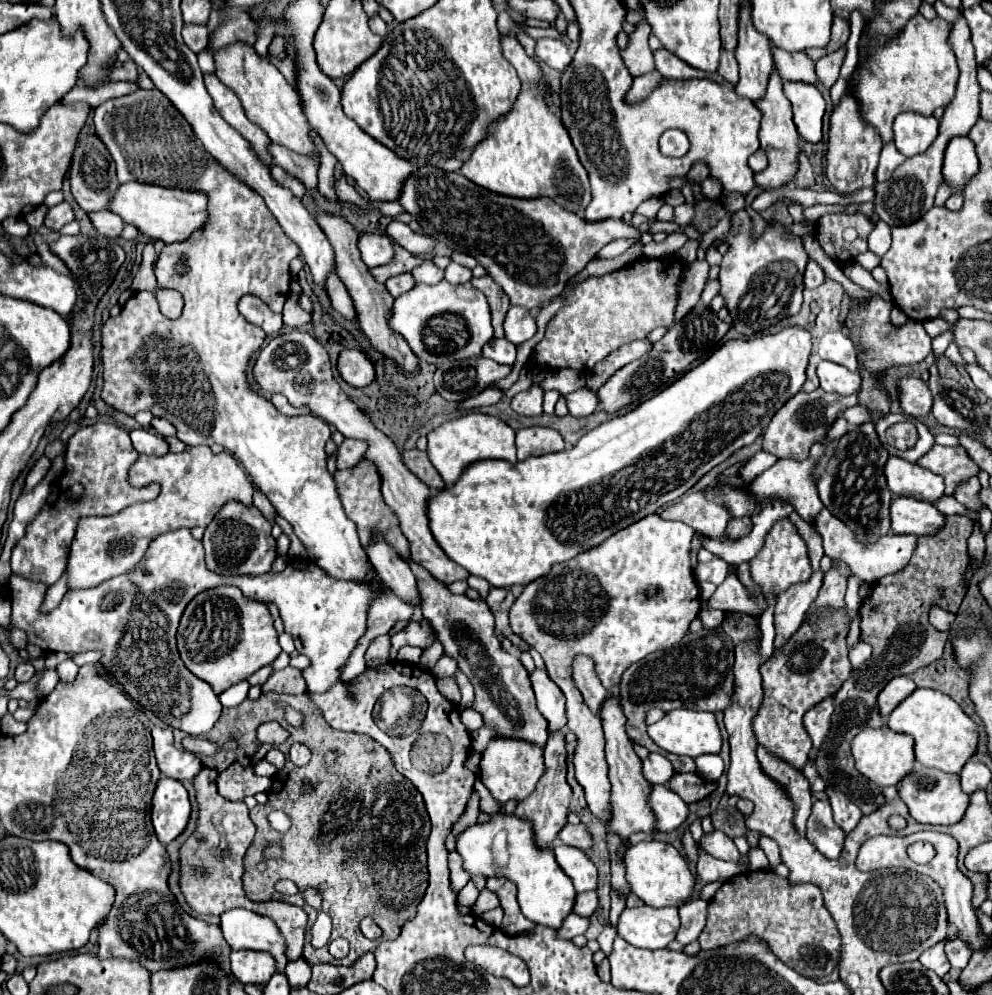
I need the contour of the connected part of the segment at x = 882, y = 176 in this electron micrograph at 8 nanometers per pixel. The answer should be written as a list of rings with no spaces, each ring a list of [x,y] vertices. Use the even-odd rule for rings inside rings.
[[[889,142],[882,148],[880,152],[880,164],[876,169],[876,182],[886,182],[892,178],[892,174],[900,164],[906,162],[906,156],[902,156],[898,152],[898,148],[894,148],[894,142]]]

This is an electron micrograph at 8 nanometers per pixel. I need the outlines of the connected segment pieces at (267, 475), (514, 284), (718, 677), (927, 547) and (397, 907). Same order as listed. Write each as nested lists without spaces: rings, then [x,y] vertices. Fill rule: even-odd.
[[[138,90],[100,104],[94,110],[94,124],[96,134],[116,162],[120,182],[136,180],[166,188],[192,188],[208,196],[208,218],[204,228],[192,232],[184,242],[166,244],[154,268],[162,288],[174,288],[182,294],[184,310],[180,318],[168,320],[158,310],[158,302],[150,292],[137,292],[122,306],[116,318],[108,318],[102,326],[102,400],[128,416],[150,410],[154,416],[172,422],[178,430],[178,438],[188,446],[208,446],[208,442],[224,446],[242,462],[256,488],[268,496],[276,512],[292,524],[294,534],[308,550],[308,560],[334,580],[354,580],[362,584],[374,580],[376,572],[358,542],[356,524],[344,514],[332,474],[326,470],[324,446],[330,438],[328,424],[312,414],[294,418],[282,416],[270,400],[250,392],[244,376],[248,358],[262,346],[266,334],[238,314],[238,300],[244,294],[252,294],[264,300],[272,310],[282,311],[290,292],[288,266],[290,260],[300,254],[298,246],[282,232],[282,226],[274,220],[264,198],[230,174],[214,156],[204,152],[202,142],[196,140],[194,130],[186,126],[186,118],[174,106],[152,106],[152,90]]]
[[[436,166],[416,168],[404,180],[398,202],[408,214],[416,216],[426,234],[450,246],[452,250],[474,256],[476,262],[486,268],[488,276],[508,294],[510,304],[522,306],[530,312],[540,310],[554,298],[558,298],[564,292],[568,280],[576,276],[608,242],[620,238],[630,238],[634,242],[640,242],[640,232],[630,224],[624,224],[622,220],[604,220],[602,224],[586,224],[580,216],[564,210],[550,198],[526,200],[526,198],[502,196],[482,186],[476,186],[460,172],[444,172],[442,168]]]
[[[700,630],[696,634],[686,634],[678,644],[670,646],[666,652],[656,652],[632,664],[620,682],[620,698],[622,708],[628,718],[626,732],[628,736],[646,746],[650,752],[660,752],[674,766],[676,772],[694,772],[694,760],[688,756],[678,756],[660,750],[648,736],[644,714],[650,708],[674,710],[674,708],[690,708],[690,710],[706,710],[706,712],[724,712],[732,704],[734,694],[734,644],[732,638],[724,630]]]
[[[964,514],[946,516],[946,524],[938,530],[938,534],[918,538],[910,564],[902,572],[876,580],[870,586],[870,594],[860,604],[860,638],[874,648],[872,668],[850,672],[850,678],[836,692],[830,734],[818,750],[812,750],[812,760],[818,774],[826,782],[826,788],[832,786],[838,792],[844,792],[862,812],[874,812],[874,808],[880,808],[880,804],[884,804],[884,796],[874,782],[866,780],[854,768],[850,740],[866,726],[882,726],[874,700],[890,678],[916,672],[942,656],[948,634],[930,626],[928,612],[934,606],[948,612],[958,612],[962,598],[966,596],[962,576],[968,564],[966,540],[972,534],[972,528],[974,522]]]
[[[262,694],[258,700],[250,700],[246,698],[240,706],[236,708],[224,708],[222,710],[222,716],[218,718],[218,722],[214,724],[214,728],[206,734],[206,740],[212,740],[216,742],[218,746],[224,746],[228,740],[236,740],[238,742],[238,750],[220,750],[216,756],[210,756],[210,758],[202,758],[202,764],[206,766],[206,760],[210,760],[212,764],[212,770],[220,770],[222,766],[228,766],[232,764],[232,758],[236,758],[236,752],[252,752],[250,748],[270,748],[270,744],[260,744],[256,740],[256,728],[260,722],[270,722],[270,720],[276,720],[280,722],[282,726],[286,726],[290,730],[290,738],[288,742],[284,744],[278,744],[276,748],[280,748],[284,754],[288,754],[288,744],[294,744],[294,742],[302,742],[306,744],[310,750],[312,750],[312,760],[310,764],[298,768],[294,766],[290,760],[286,760],[286,774],[278,774],[272,778],[272,788],[268,790],[268,802],[266,804],[256,804],[252,810],[250,810],[250,818],[252,822],[256,824],[256,836],[244,856],[244,892],[250,900],[254,902],[262,902],[262,900],[272,900],[272,898],[278,898],[278,900],[284,900],[284,902],[290,902],[294,906],[300,906],[306,914],[308,914],[308,923],[305,934],[305,944],[303,949],[303,957],[306,958],[308,964],[318,964],[318,962],[332,962],[332,964],[338,964],[338,966],[352,966],[362,954],[374,950],[382,940],[392,940],[394,936],[398,936],[398,928],[414,918],[414,912],[416,912],[416,906],[418,906],[418,900],[422,900],[424,892],[426,892],[426,886],[428,886],[428,870],[426,870],[426,856],[424,854],[416,854],[416,860],[414,862],[408,862],[408,854],[406,854],[406,848],[410,848],[414,842],[420,842],[424,840],[428,834],[430,834],[430,818],[428,818],[428,812],[426,812],[426,806],[424,806],[424,800],[420,796],[420,792],[412,786],[410,780],[406,780],[392,764],[390,760],[390,754],[386,752],[386,748],[382,748],[376,740],[372,740],[370,736],[366,734],[356,734],[356,732],[340,732],[340,730],[334,730],[326,724],[322,712],[318,712],[318,708],[314,708],[314,704],[310,704],[310,700],[306,700],[306,694],[304,696],[290,696],[290,694]],[[276,698],[282,698],[284,702],[288,702],[294,710],[302,712],[304,714],[304,722],[300,728],[296,726],[290,726],[286,720],[284,720],[284,710],[276,708],[274,706],[274,700]],[[334,744],[336,750],[338,750],[338,764],[334,764],[334,768],[328,768],[326,772],[322,772],[322,752],[328,752]],[[322,772],[322,776],[318,776],[318,788],[314,792],[314,796],[300,796],[300,782],[302,778],[310,778],[310,780],[316,780],[316,774]],[[274,810],[282,810],[290,816],[292,820],[292,826],[288,832],[278,832],[270,826],[268,822],[268,814],[274,812]],[[272,844],[280,844],[280,850],[282,854],[278,858],[266,858],[264,856],[264,850]],[[264,860],[268,864],[266,872],[254,872],[254,866],[256,862]],[[282,878],[288,878],[292,880],[296,886],[298,886],[298,894],[296,896],[282,896],[274,890],[274,884]],[[306,888],[318,888],[322,892],[322,910],[326,914],[330,914],[332,918],[332,938],[346,938],[350,942],[350,952],[348,952],[348,960],[336,960],[332,958],[328,952],[322,952],[322,950],[316,950],[310,946],[311,941],[311,927],[312,922],[316,920],[316,910],[312,910],[304,900],[302,900],[302,890]],[[370,916],[380,928],[382,928],[382,938],[378,940],[368,940],[364,938],[364,934],[360,932],[360,922],[362,918]]]

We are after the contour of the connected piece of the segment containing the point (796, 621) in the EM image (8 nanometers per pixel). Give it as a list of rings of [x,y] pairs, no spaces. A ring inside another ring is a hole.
[[[814,572],[806,584],[794,584],[790,592],[782,592],[782,596],[776,598],[774,650],[780,650],[790,640],[790,636],[802,626],[810,600],[818,596],[818,588],[822,586],[822,576],[824,576],[822,572]]]

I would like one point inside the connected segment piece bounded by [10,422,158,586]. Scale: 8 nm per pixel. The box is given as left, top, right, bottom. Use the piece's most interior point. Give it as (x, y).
(93, 483)

